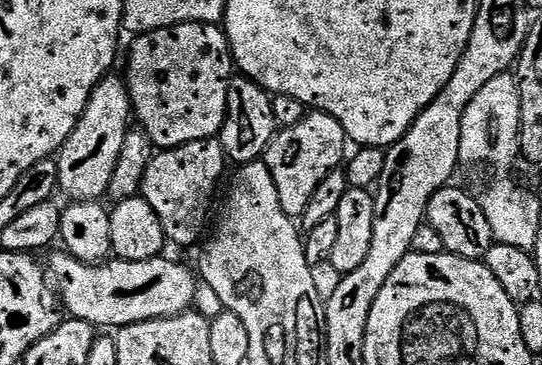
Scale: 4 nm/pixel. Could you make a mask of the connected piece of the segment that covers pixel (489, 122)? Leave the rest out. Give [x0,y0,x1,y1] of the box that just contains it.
[459,72,521,170]

